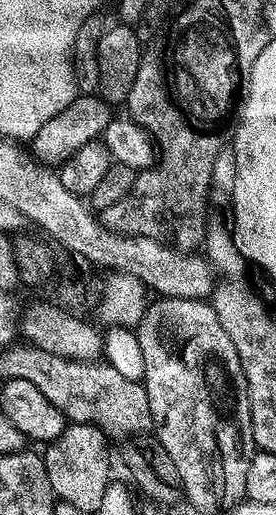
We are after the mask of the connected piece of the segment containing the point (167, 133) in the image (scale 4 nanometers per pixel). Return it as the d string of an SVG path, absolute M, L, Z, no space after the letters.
M149 43L140 58L138 78L134 78L134 86L130 86L126 112L150 137L158 153L158 163L137 171L138 194L122 198L122 202L106 209L102 222L112 231L126 232L130 236L155 234L159 239L170 242L171 247L190 252L205 243L204 215L208 212L214 162L229 143L230 137L227 134L190 134L188 128L176 120L176 112L164 98L160 62L156 56L158 46Z

